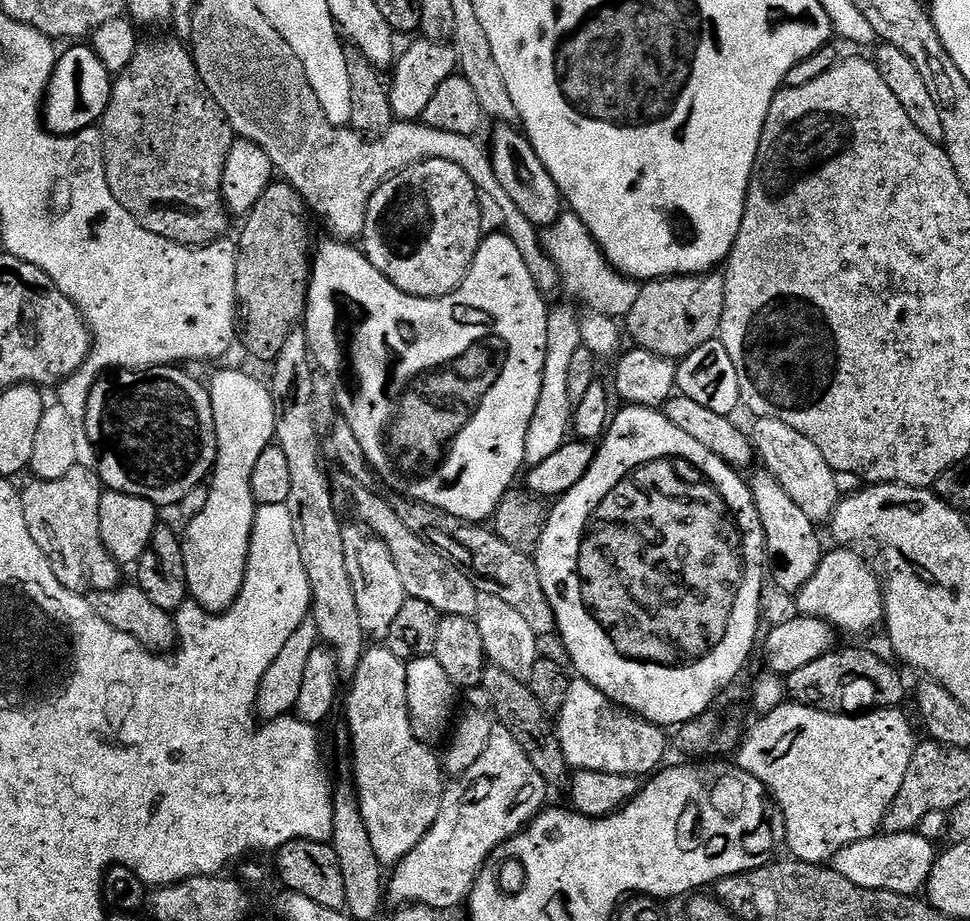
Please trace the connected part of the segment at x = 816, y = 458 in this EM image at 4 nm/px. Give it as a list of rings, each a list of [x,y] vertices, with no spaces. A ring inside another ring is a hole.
[[[759,417],[755,421],[756,425],[750,428],[750,439],[753,449],[764,459],[763,467],[794,498],[794,503],[802,509],[806,518],[817,522],[828,522],[832,519],[832,513],[836,511],[837,504],[842,499],[842,493],[836,473],[832,471],[831,466],[822,458],[822,450],[806,438],[806,434],[798,434],[794,426],[786,426],[786,422],[778,422],[774,418]]]

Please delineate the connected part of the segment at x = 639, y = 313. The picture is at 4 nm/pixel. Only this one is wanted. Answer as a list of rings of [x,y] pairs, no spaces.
[[[723,275],[665,276],[663,280],[649,280],[641,287],[638,302],[634,302],[634,306],[626,318],[626,332],[629,337],[632,335],[633,341],[631,343],[635,347],[645,348],[648,352],[665,356],[668,360],[680,362],[694,350],[713,343],[719,337],[723,309]]]

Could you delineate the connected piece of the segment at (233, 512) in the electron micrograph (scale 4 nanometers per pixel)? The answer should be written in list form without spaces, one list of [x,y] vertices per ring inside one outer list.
[[[228,368],[218,373],[210,383],[210,391],[216,427],[216,467],[210,476],[212,489],[200,513],[182,532],[182,543],[188,595],[199,607],[217,613],[232,607],[246,578],[258,507],[252,493],[252,475],[258,458],[262,458],[262,450],[273,443],[277,418],[269,385],[259,384],[244,372]]]

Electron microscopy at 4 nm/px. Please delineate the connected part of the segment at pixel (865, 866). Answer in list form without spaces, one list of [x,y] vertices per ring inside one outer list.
[[[917,831],[877,834],[842,849],[834,857],[834,867],[838,874],[842,874],[842,878],[850,878],[850,882],[854,882],[854,886],[862,886],[870,890],[886,890],[903,896],[916,896],[925,891],[930,878],[930,870],[936,861],[938,852],[937,849],[932,848],[935,848],[933,841],[920,836]]]

